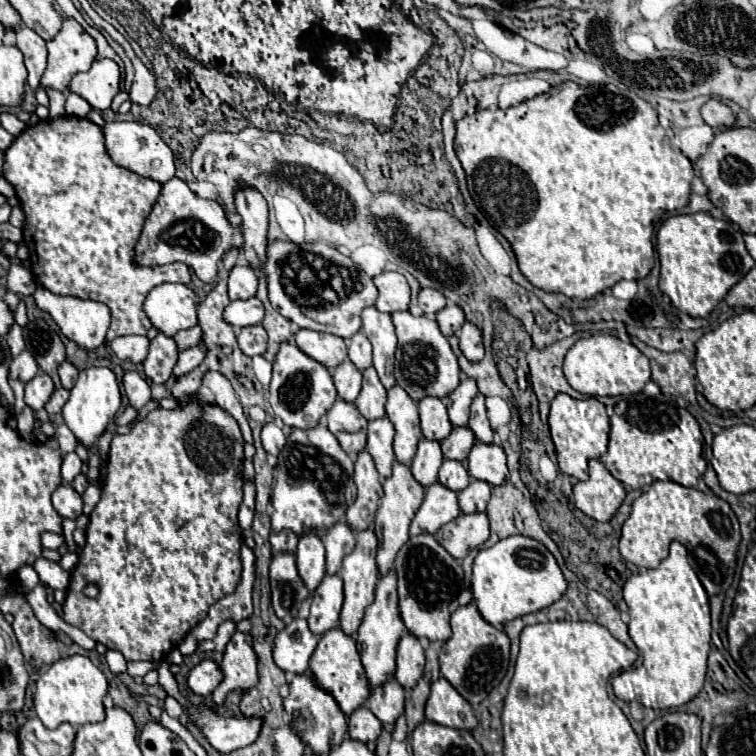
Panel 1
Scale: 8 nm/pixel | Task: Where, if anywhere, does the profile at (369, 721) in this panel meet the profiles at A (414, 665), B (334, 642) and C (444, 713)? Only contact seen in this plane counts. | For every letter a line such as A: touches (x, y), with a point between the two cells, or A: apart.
A: apart
B: touches (353, 711)
C: apart

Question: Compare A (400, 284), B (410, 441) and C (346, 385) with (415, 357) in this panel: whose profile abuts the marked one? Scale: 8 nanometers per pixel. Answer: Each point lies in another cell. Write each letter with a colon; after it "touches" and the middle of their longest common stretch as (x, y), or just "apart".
A: touches (399, 310)
B: touches (406, 393)
C: apart

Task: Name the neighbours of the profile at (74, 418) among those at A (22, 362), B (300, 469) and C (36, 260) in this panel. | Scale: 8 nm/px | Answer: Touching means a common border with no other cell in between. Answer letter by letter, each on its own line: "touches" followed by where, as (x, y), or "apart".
A: apart
B: apart
C: apart

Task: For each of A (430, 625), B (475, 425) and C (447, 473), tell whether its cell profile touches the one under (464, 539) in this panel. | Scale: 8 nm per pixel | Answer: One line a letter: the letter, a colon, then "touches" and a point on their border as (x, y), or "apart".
A: touches (445, 549)
B: apart
C: apart

